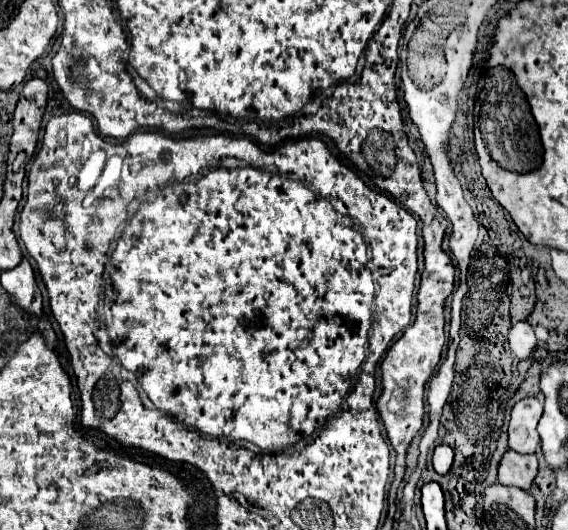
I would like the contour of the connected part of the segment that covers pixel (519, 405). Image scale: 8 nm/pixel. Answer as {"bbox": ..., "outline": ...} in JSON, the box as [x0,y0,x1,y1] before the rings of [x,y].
{"bbox":[508,398,542,454],"outline":[[[522,398],[512,408],[510,428],[508,428],[508,444],[518,454],[534,454],[540,436],[538,436],[538,420],[542,416],[542,402],[538,398]]]}

